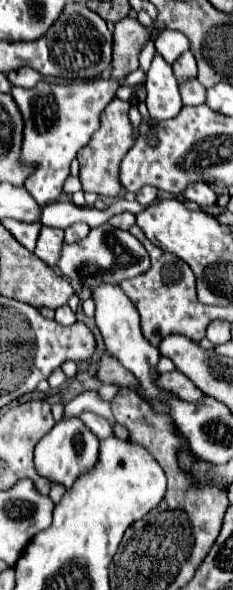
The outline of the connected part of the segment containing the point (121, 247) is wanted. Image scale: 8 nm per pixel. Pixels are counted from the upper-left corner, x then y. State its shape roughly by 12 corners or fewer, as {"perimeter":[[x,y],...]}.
{"perimeter":[[110,223],[64,243],[74,283],[120,283],[150,269],[144,245]]}

